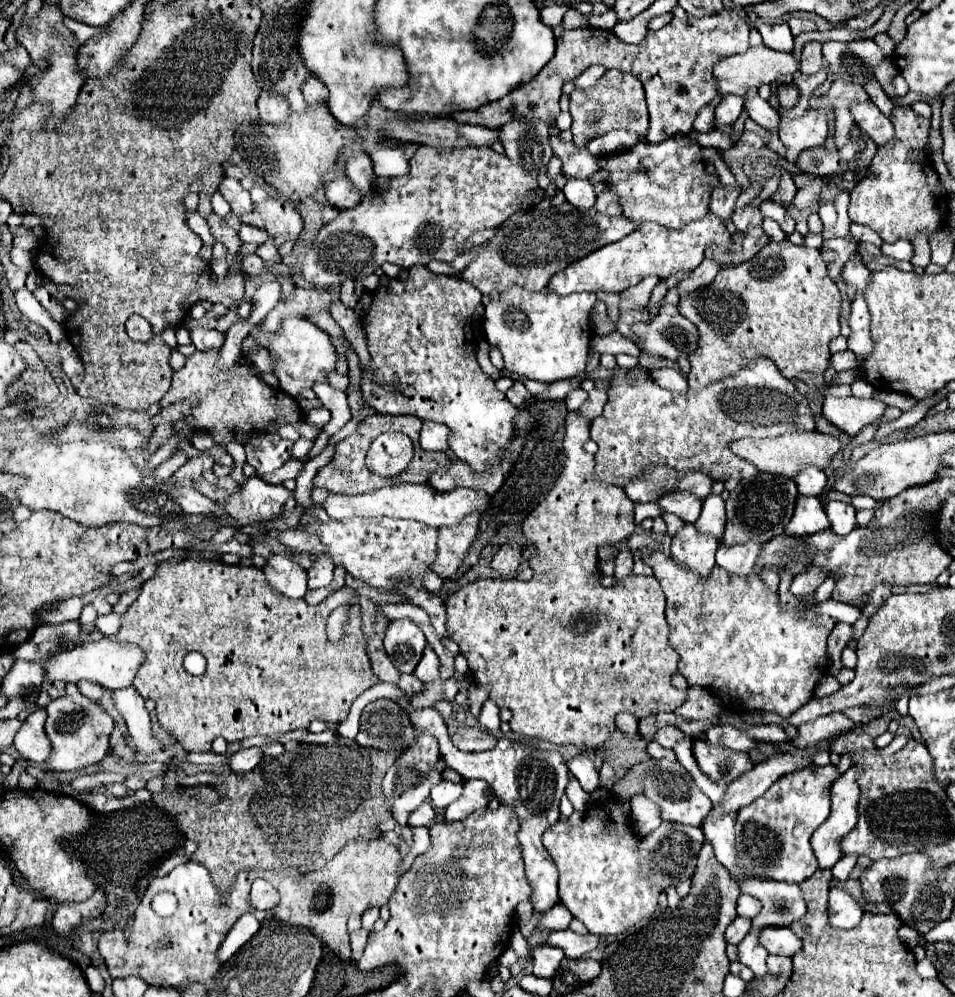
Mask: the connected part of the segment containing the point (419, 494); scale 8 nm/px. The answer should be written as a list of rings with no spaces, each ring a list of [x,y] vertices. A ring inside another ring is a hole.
[[[393,484],[385,486],[367,494],[329,494],[323,502],[323,508],[329,518],[343,520],[349,516],[391,516],[391,518],[407,518],[407,520],[417,520],[423,522],[431,528],[441,528],[441,526],[455,526],[459,520],[463,520],[465,514],[471,512],[483,512],[489,504],[489,496],[483,492],[467,490],[467,488],[455,488],[453,492],[441,494],[429,488],[427,484]]]

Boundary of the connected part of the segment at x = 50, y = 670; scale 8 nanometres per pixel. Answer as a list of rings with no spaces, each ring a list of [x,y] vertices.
[[[101,638],[99,642],[83,642],[71,650],[53,654],[47,662],[45,662],[45,676],[55,682],[73,682],[77,684],[79,680],[89,680],[95,684],[101,684],[109,690],[115,688],[127,688],[131,686],[137,670],[141,668],[141,664],[145,662],[145,654],[139,646],[135,644],[121,644],[117,640],[111,638]]]

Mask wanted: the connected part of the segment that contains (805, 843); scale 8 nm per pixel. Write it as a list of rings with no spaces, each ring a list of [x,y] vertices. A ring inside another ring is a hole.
[[[833,764],[825,768],[811,766],[807,772],[795,772],[795,776],[783,776],[761,798],[741,808],[737,814],[737,864],[743,876],[761,880],[777,880],[789,884],[801,884],[817,870],[817,860],[811,848],[813,832],[829,816],[829,790],[839,778]]]

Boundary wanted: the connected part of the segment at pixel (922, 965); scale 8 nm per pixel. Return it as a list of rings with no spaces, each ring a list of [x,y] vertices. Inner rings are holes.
[[[925,957],[920,962],[917,962],[916,970],[919,975],[926,978],[934,978],[938,975],[937,970],[927,957]]]

